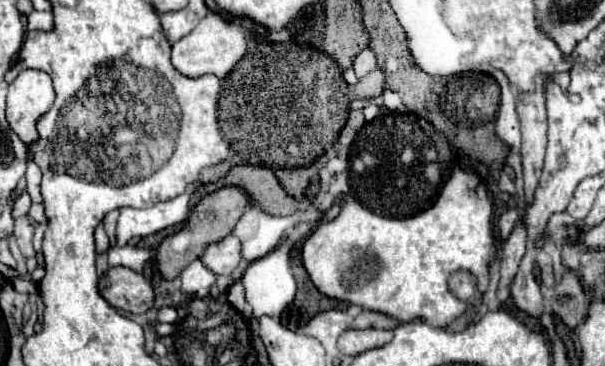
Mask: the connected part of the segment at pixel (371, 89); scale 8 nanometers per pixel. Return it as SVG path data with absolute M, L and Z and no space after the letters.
M375 69L367 77L359 79L359 83L355 85L355 91L359 93L361 99L371 99L371 97L377 97L383 93L383 89L385 89L383 85L385 85L385 77L383 77L381 69Z

